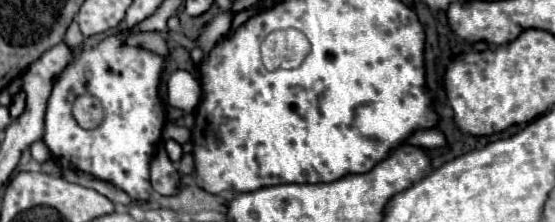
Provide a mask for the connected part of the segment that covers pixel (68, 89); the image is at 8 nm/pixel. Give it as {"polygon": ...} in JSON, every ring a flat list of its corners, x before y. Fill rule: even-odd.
{"polygon":[[119,31,85,47,81,57,73,61,55,83,47,101,43,141,49,151,55,153,53,161,63,169,83,171,101,181,113,183,133,201,147,201,153,193,149,161,165,125,165,105,157,95,161,67,163,57,139,47,125,47],[83,93,101,99,105,109,103,123,91,131,81,129,71,115,75,97]]}

